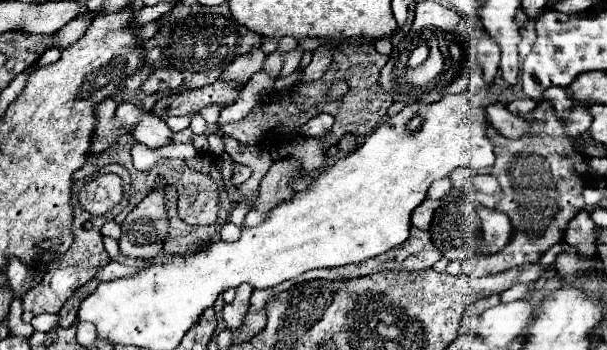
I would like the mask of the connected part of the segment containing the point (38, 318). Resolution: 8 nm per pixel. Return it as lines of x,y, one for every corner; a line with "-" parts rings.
49,313
36,315
32,319
31,325
35,328
35,330
48,332
58,325
58,315

